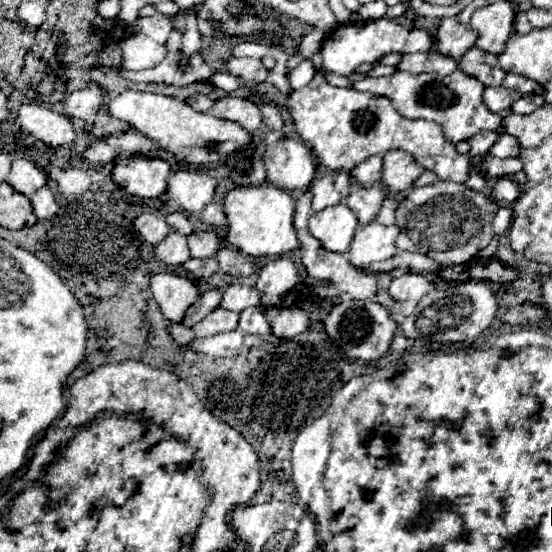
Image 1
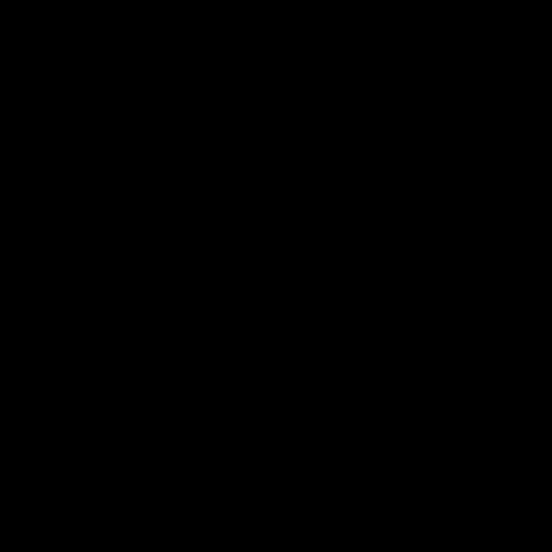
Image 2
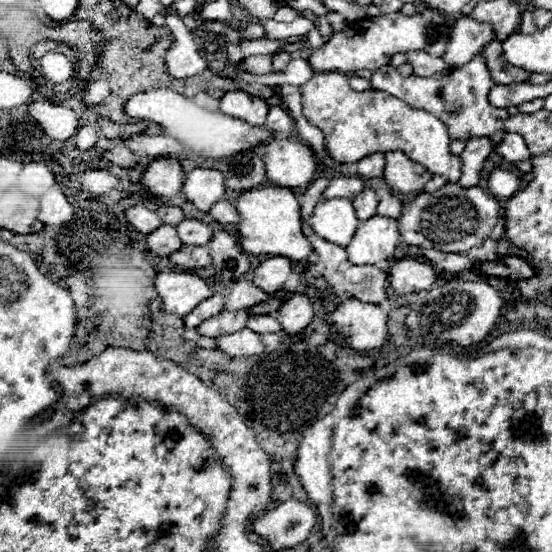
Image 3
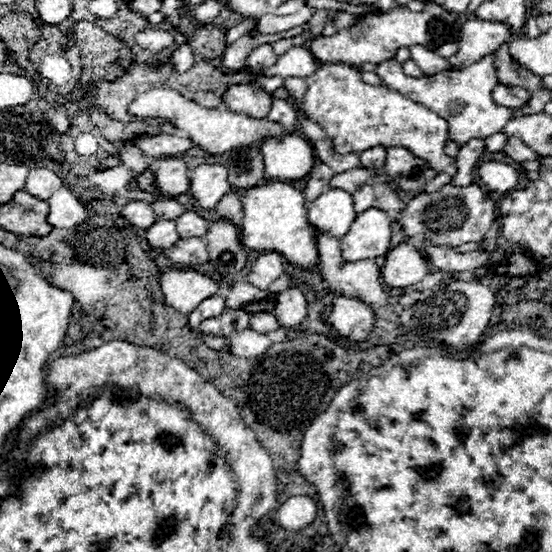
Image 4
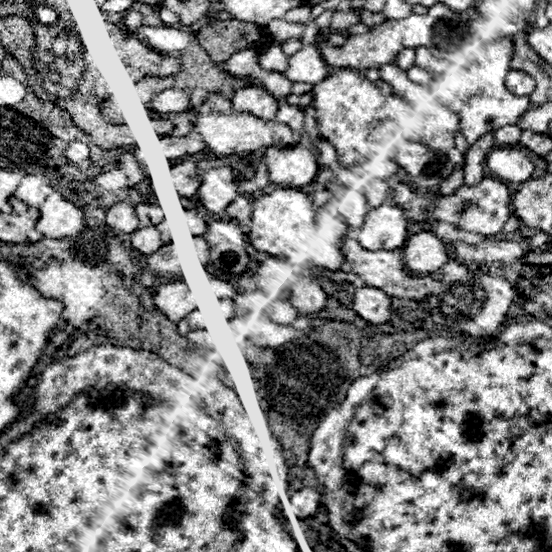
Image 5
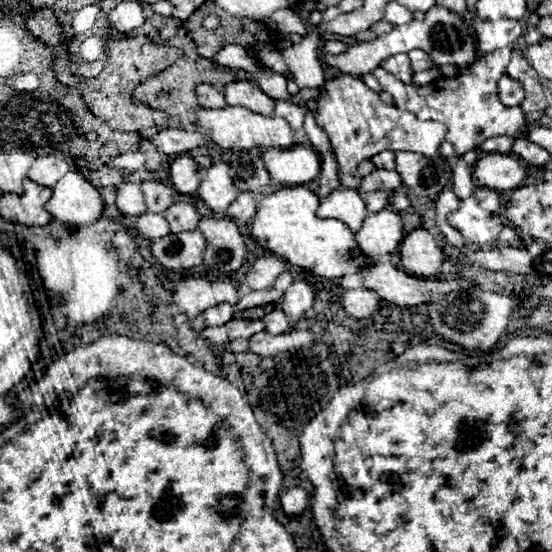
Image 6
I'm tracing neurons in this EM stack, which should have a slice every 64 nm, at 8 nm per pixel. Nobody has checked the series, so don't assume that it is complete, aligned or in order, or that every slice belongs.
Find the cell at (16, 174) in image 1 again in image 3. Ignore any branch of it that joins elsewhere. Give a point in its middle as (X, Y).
(36, 178)

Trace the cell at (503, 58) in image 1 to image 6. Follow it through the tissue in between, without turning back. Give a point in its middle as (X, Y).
(549, 59)

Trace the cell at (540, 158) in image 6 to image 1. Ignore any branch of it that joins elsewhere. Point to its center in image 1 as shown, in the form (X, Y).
(507, 148)

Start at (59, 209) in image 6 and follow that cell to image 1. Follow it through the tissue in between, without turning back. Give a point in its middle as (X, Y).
(44, 203)

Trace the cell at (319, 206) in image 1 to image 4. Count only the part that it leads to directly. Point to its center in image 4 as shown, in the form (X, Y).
(351, 181)

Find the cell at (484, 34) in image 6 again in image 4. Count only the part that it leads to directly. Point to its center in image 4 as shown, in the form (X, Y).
(479, 38)

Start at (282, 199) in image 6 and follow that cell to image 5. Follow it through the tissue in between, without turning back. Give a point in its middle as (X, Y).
(283, 225)

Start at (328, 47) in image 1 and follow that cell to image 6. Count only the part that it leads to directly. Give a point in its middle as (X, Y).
(449, 41)

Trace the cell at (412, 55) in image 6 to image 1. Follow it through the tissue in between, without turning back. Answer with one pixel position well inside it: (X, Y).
(417, 63)

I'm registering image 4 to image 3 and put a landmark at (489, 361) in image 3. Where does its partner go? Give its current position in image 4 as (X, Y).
(485, 362)

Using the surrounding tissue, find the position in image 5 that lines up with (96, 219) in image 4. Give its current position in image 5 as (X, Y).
(83, 225)

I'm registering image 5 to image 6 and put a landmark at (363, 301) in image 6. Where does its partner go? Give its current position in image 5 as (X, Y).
(373, 296)

